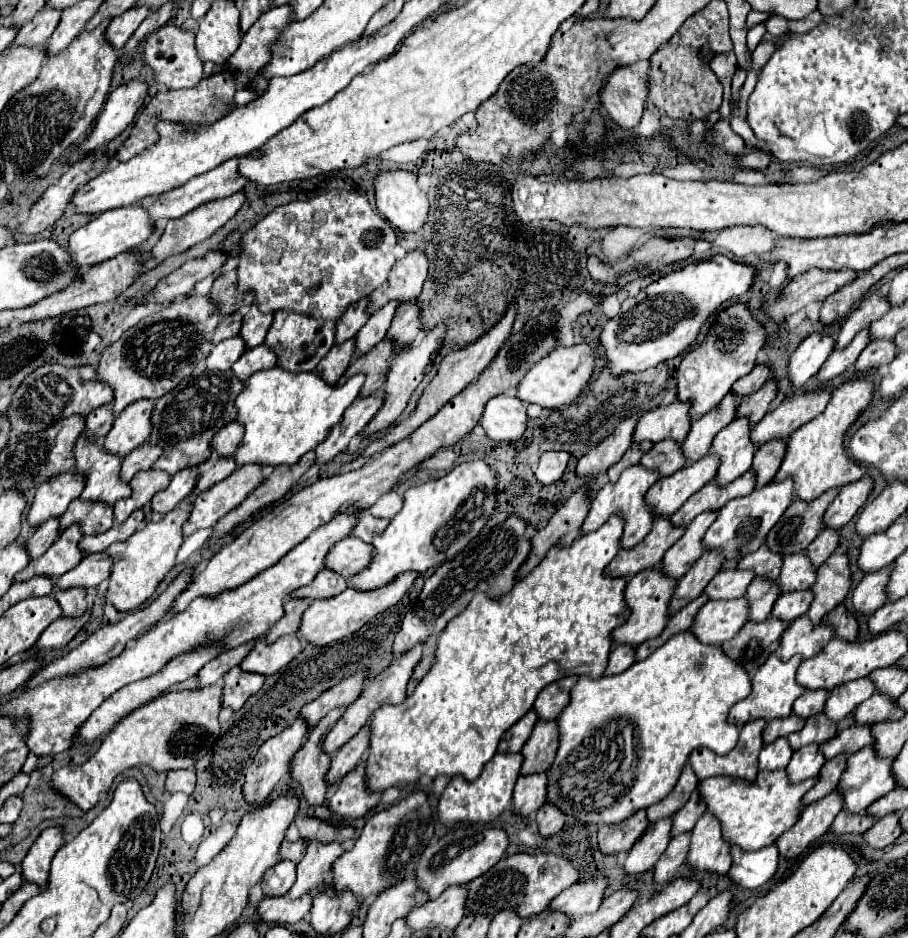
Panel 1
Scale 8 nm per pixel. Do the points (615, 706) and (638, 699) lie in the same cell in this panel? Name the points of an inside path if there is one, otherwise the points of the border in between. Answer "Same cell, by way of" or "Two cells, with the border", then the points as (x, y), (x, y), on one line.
Same cell, by way of (630, 707)

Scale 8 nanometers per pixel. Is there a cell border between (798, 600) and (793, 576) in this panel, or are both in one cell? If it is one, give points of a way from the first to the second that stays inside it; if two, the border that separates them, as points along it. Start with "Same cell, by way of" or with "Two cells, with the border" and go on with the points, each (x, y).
Two cells, with the border (780, 594), (793, 593), (793, 591), (804, 591), (810, 589)

